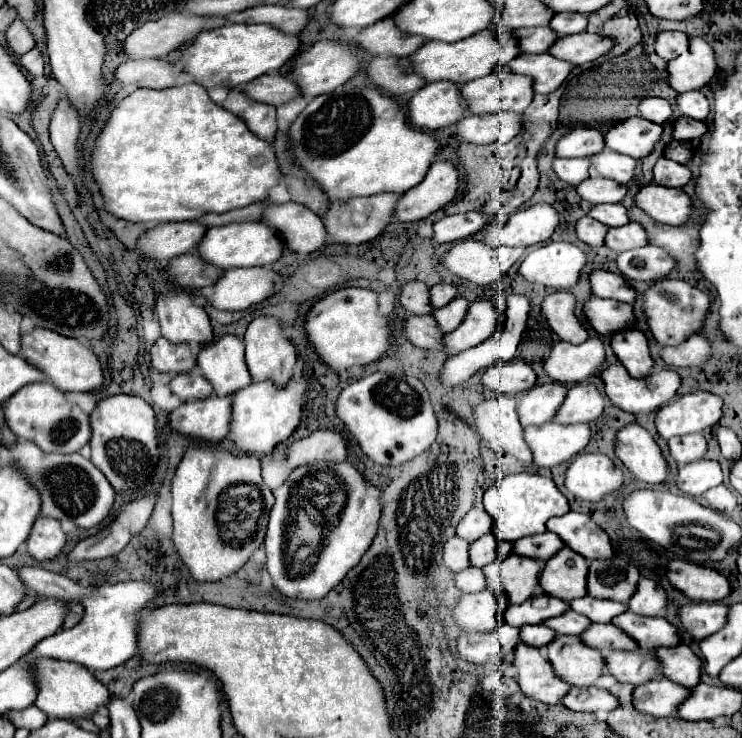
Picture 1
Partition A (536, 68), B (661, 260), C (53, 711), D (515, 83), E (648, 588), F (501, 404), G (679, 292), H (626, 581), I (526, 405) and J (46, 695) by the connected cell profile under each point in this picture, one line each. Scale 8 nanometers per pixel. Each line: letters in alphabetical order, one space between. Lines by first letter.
A
B
C J
D
E
F
G
H
I

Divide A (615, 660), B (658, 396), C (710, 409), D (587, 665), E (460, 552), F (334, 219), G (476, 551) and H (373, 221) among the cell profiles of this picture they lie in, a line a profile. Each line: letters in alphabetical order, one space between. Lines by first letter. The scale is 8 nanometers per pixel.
A
B
C
D
E
F H
G

